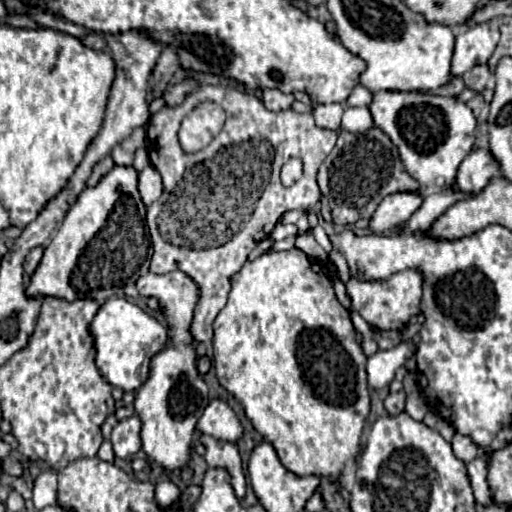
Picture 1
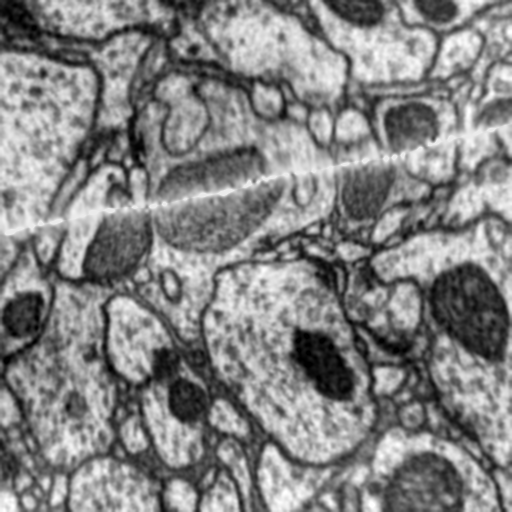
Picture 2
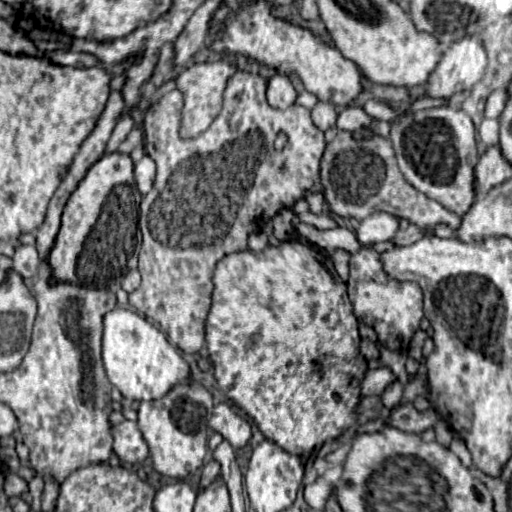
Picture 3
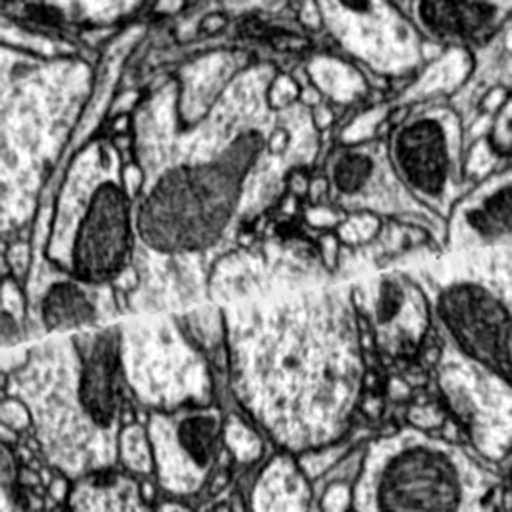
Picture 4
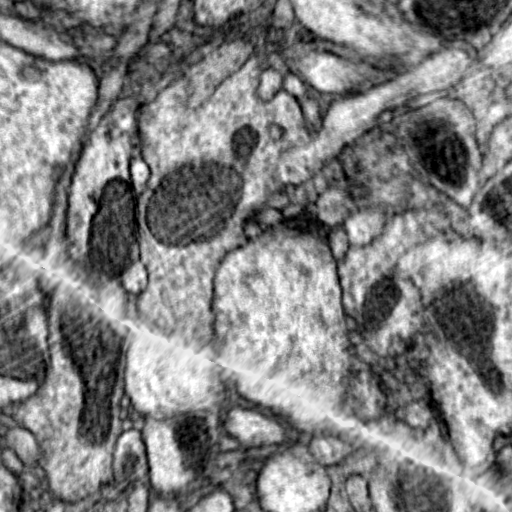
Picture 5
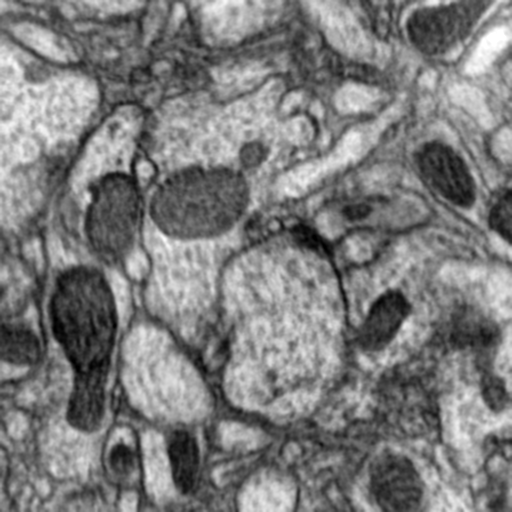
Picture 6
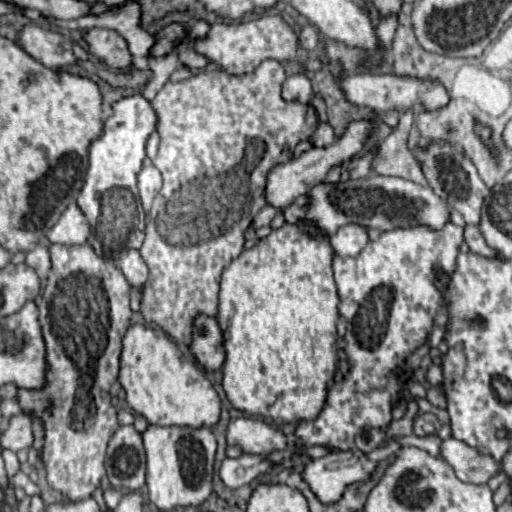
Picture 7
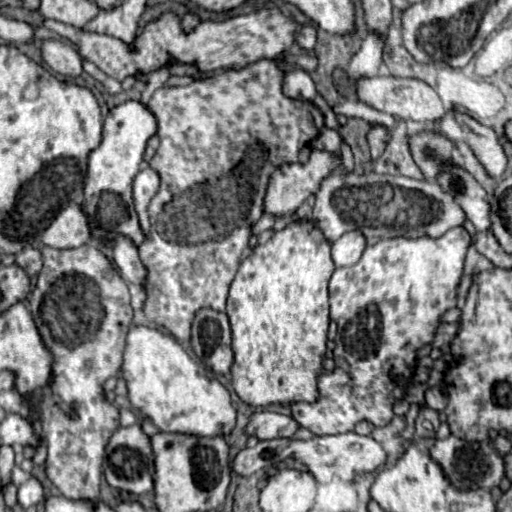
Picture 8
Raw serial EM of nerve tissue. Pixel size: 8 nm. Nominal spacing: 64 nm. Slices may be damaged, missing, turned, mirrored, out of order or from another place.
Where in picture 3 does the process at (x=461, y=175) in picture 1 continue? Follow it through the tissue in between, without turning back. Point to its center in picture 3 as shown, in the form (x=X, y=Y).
(x=493, y=169)

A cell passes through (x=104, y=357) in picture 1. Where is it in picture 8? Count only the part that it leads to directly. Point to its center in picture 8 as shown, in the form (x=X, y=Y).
(x=182, y=396)

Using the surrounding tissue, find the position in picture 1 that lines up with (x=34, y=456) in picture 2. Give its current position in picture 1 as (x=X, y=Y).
(x=22, y=459)

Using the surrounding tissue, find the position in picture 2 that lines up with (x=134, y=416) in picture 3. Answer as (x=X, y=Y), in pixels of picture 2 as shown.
(x=138, y=409)

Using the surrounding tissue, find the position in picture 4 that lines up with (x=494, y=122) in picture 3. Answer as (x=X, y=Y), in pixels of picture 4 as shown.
(x=481, y=119)

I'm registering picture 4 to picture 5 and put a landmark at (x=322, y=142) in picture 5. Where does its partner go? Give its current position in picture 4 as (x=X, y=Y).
(x=325, y=152)

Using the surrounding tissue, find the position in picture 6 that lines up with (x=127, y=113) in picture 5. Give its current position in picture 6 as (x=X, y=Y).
(x=131, y=117)

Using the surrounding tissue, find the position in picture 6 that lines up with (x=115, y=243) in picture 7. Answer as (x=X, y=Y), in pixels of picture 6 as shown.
(x=112, y=232)

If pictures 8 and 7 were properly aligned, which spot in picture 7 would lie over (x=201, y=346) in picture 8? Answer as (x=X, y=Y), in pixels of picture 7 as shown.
(x=194, y=345)

